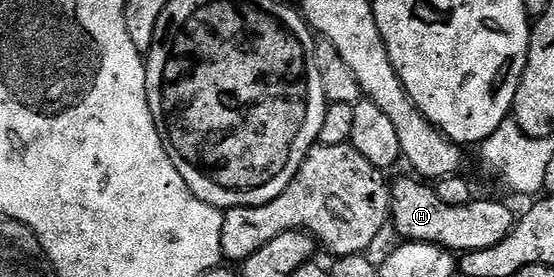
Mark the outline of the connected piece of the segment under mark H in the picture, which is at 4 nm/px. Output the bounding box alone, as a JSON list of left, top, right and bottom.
[391,175,517,255]

